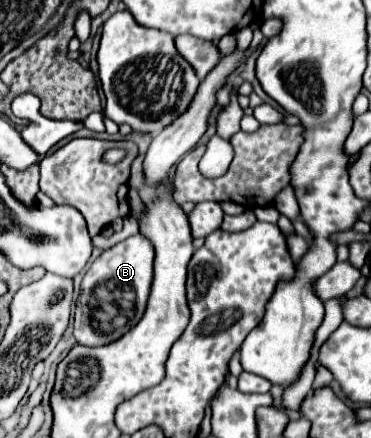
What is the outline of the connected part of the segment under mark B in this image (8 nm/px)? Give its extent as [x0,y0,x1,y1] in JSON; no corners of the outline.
[74,233,154,346]

